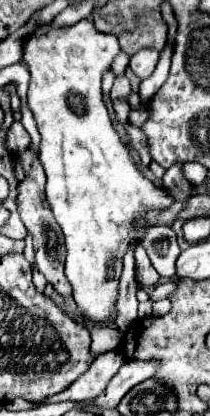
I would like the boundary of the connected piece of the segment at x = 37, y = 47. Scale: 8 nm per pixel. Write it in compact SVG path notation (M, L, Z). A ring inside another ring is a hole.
M80 21L76 25L70 25L70 27L62 27L62 29L50 29L48 25L44 25L44 29L38 29L36 35L28 37L26 43L24 43L24 61L28 63L28 69L30 69L30 87L28 87L28 105L34 113L34 119L36 119L36 127L40 131L40 151L38 151L38 157L40 157L40 163L44 167L44 173L48 177L46 181L46 197L48 197L48 203L54 211L54 217L56 217L56 223L62 227L62 233L66 237L66 249L68 249L68 255L66 255L66 277L70 281L70 285L74 285L74 301L80 309L80 313L84 317L88 317L90 321L94 323L104 323L110 319L110 313L116 305L116 295L118 295L118 281L120 281L120 275L122 275L122 259L128 251L128 247L132 243L138 243L140 239L144 239L146 235L146 229L148 229L148 223L140 223L146 219L146 215L150 211L162 211L162 209L168 209L172 205L172 197L170 193L152 183L150 179L146 179L140 169L136 167L132 155L130 155L130 149L122 143L118 131L114 129L112 121L110 121L110 115L108 115L108 109L104 105L104 99L102 99L102 75L108 71L108 67L112 65L112 59L120 53L120 45L118 45L118 39L116 35L110 35L110 33L98 33L94 23L92 21Z

